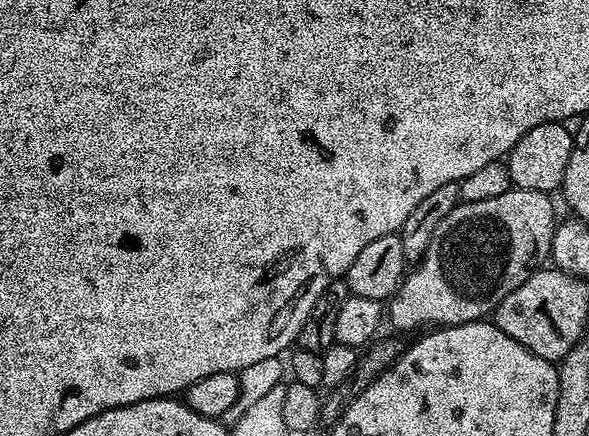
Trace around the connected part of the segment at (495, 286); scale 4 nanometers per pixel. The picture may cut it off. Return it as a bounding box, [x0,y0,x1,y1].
[387,189,553,331]

